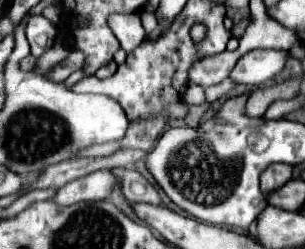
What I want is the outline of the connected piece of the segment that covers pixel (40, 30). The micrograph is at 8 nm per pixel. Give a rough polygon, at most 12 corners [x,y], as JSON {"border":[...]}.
{"border":[[32,16],[26,38],[32,54],[52,48],[56,26],[44,16]]}

